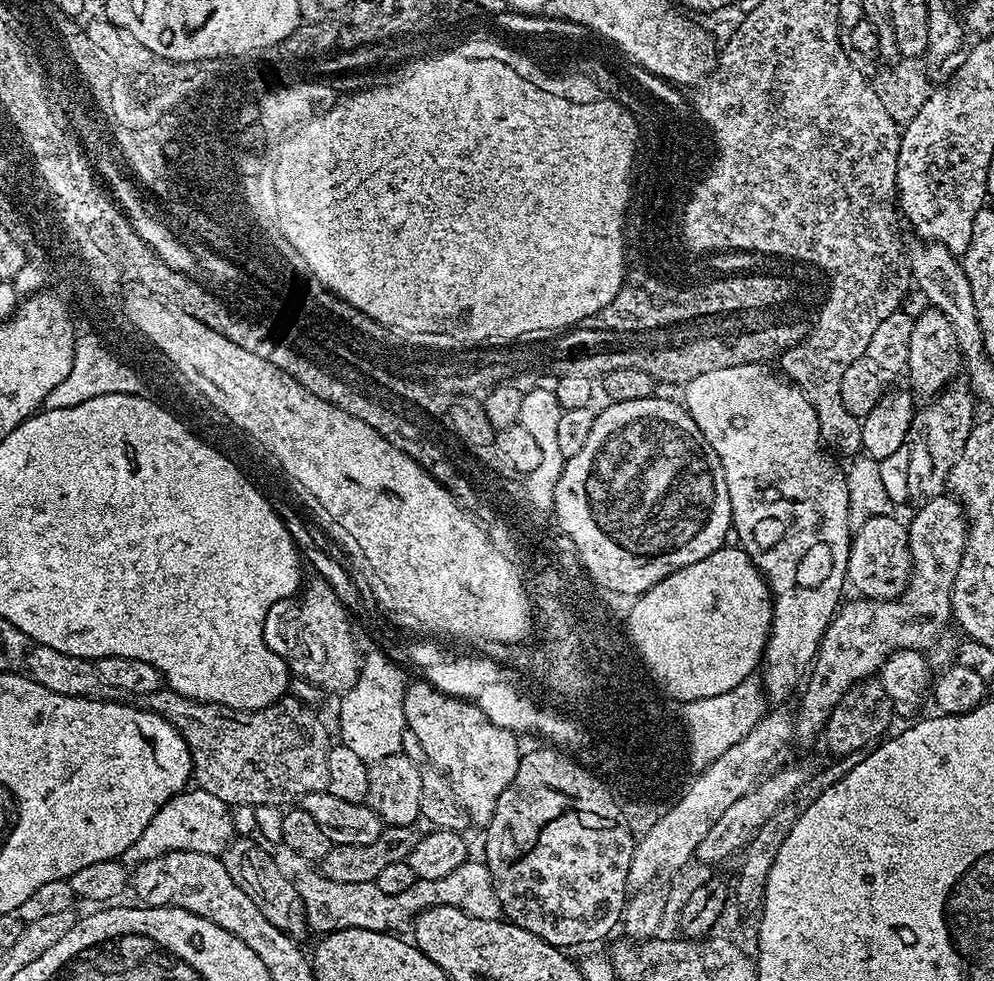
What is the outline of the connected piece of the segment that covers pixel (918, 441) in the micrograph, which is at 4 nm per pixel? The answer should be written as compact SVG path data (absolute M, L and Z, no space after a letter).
M957 378L942 389L922 412L917 411L912 421L912 432L914 435L910 440L910 448L912 444L912 453L908 456L908 492L912 496L920 496L919 498L931 498L941 495L945 491L948 475L954 466L954 462L958 462L958 454L962 454L962 446L966 446L966 438L970 438L970 430L972 425L977 423L976 407L978 401L968 386L967 379Z

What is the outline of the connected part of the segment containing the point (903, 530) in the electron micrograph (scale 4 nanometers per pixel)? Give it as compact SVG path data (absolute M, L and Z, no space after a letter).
M895 515L870 518L852 533L850 558L848 559L847 583L857 588L861 597L870 600L895 600L908 588L908 580L912 576L912 555L908 545L908 530L905 521L896 520Z

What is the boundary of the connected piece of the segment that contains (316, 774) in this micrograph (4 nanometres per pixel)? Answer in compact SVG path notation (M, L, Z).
M161 690L146 697L146 707L169 720L182 734L192 755L198 787L230 806L288 806L311 792L328 791L328 732L315 710L295 700L292 694L253 712L233 712L220 704L200 704L177 692Z

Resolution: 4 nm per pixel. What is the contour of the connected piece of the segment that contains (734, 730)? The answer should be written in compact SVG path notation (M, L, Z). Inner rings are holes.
M759 675L746 677L734 690L726 690L726 694L714 694L714 698L698 698L689 700L683 705L684 726L683 731L688 739L686 755L696 770L709 768L710 765L730 746L742 742L750 730L754 730L756 723L766 714L766 697L764 686Z

